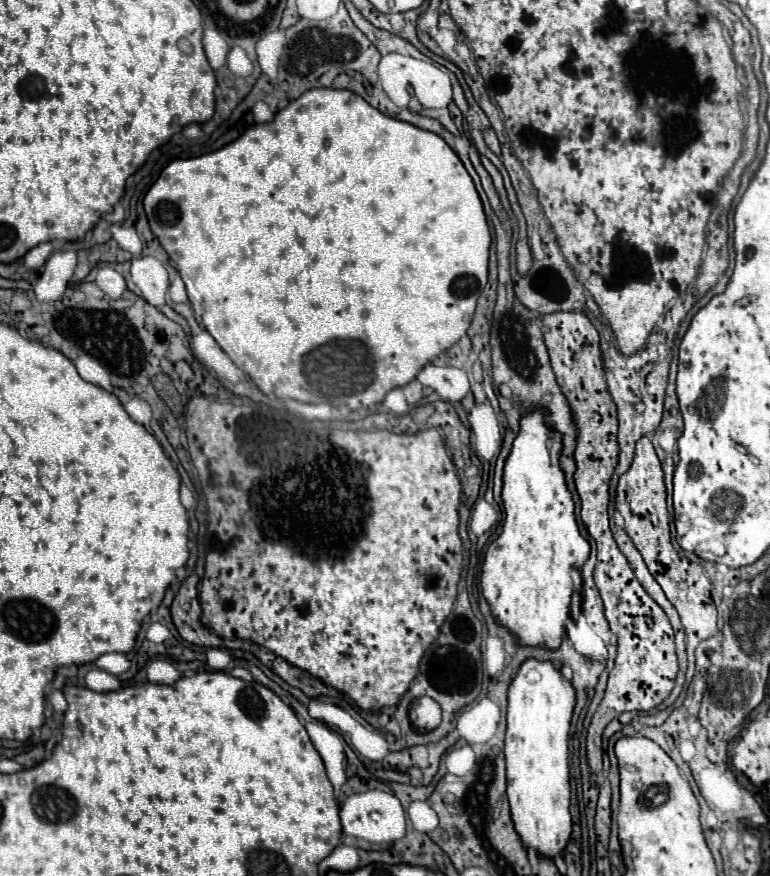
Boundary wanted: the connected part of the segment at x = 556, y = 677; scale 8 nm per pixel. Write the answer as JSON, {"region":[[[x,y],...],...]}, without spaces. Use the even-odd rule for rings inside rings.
{"region":[[[528,658],[508,688],[508,726],[506,726],[506,774],[508,800],[516,832],[526,848],[534,848],[546,858],[560,856],[570,840],[570,774],[568,774],[568,736],[576,704],[572,682],[552,660]]]}

